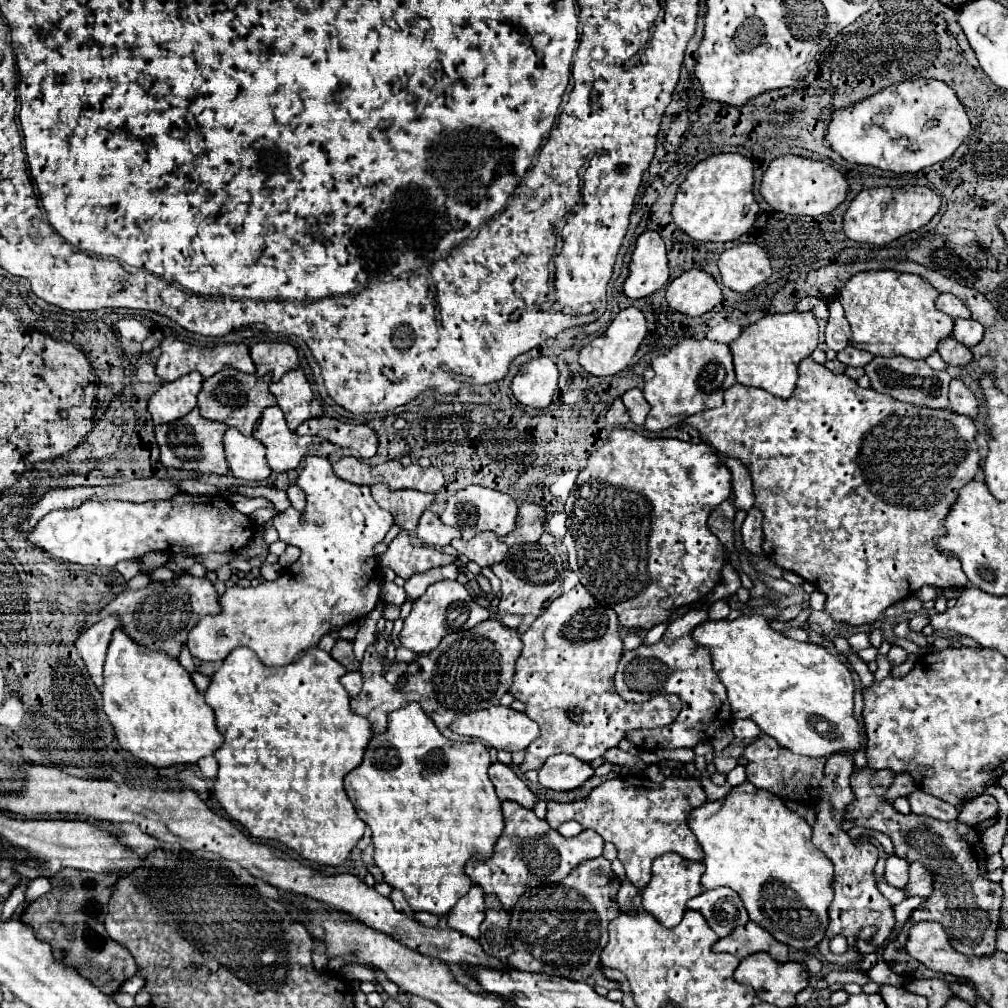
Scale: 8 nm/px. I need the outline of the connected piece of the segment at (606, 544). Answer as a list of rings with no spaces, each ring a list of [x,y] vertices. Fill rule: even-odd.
[[[613,429],[609,439],[605,441],[605,445],[589,455],[587,467],[581,469],[581,473],[577,477],[577,483],[571,489],[569,499],[565,503],[567,533],[565,533],[563,543],[567,547],[569,565],[579,575],[581,583],[589,589],[589,593],[597,599],[597,603],[607,605],[607,607],[611,607],[617,613],[619,623],[623,627],[629,627],[629,629],[651,629],[657,623],[669,621],[669,615],[671,615],[673,609],[703,599],[707,593],[711,593],[711,589],[721,579],[723,547],[721,547],[719,539],[709,531],[707,517],[719,503],[723,503],[729,497],[729,491],[731,491],[731,471],[727,469],[727,465],[721,463],[721,459],[717,457],[715,451],[711,451],[711,447],[707,447],[703,443],[697,443],[697,445],[695,443],[685,443],[685,441],[679,441],[679,439],[649,439],[649,437],[639,435],[633,429]]]

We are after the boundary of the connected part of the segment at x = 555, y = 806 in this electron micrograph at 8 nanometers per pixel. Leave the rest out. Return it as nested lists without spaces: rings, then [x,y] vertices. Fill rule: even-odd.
[[[547,803],[547,823],[551,829],[559,829],[563,823],[575,821],[575,815],[571,815],[571,803]]]

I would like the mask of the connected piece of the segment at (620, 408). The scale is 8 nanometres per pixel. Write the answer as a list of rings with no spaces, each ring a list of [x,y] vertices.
[[[619,397],[609,405],[605,419],[607,419],[609,427],[625,427],[629,423],[629,413],[627,413],[627,409]]]

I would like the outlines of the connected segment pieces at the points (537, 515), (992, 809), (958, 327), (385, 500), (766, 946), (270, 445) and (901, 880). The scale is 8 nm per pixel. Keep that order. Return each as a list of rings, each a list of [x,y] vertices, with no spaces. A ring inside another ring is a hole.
[[[523,501],[523,505],[519,507],[515,529],[501,541],[507,545],[537,543],[543,533],[543,525],[545,525],[545,507],[531,501]]]
[[[985,793],[985,795],[979,795],[979,797],[971,799],[963,807],[963,811],[959,813],[959,821],[975,827],[981,821],[987,821],[987,819],[991,819],[995,815],[997,815],[997,801],[991,795]]]
[[[957,319],[953,327],[953,337],[963,345],[973,347],[981,341],[983,327],[975,319]]]
[[[373,485],[371,495],[379,507],[387,509],[393,515],[395,525],[399,525],[401,529],[405,529],[411,535],[413,543],[421,543],[419,537],[415,535],[415,527],[417,527],[417,521],[423,515],[423,511],[435,501],[433,493],[423,493],[423,491],[415,491],[415,489],[393,491],[387,485]]]
[[[749,921],[743,927],[737,927],[731,935],[719,939],[713,945],[713,949],[731,953],[737,959],[745,959],[747,955],[753,955],[757,951],[767,951],[779,963],[789,961],[789,955],[787,955],[789,947],[783,943],[775,943],[775,937],[769,931],[763,931],[763,927],[759,927],[753,921]]]
[[[279,407],[263,409],[253,437],[265,445],[267,463],[275,473],[291,471],[301,463],[303,457],[315,453],[313,437],[301,437],[293,433],[287,427],[283,411]]]
[[[887,855],[887,861],[885,861],[885,881],[889,885],[905,887],[907,871],[909,871],[909,863],[905,859],[899,859],[897,855]]]

